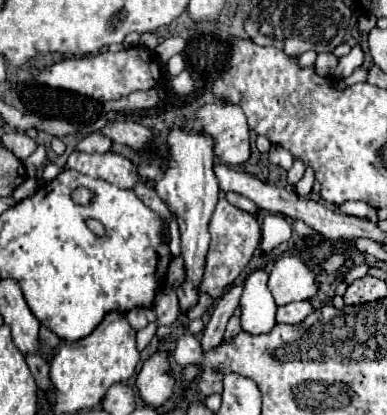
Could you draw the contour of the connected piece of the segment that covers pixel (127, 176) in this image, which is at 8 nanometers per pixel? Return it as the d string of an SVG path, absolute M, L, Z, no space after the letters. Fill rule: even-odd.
M72 152L66 162L66 168L92 178L102 178L118 188L132 188L138 180L138 172L134 164L124 156L118 156L112 152L104 152L104 154Z

